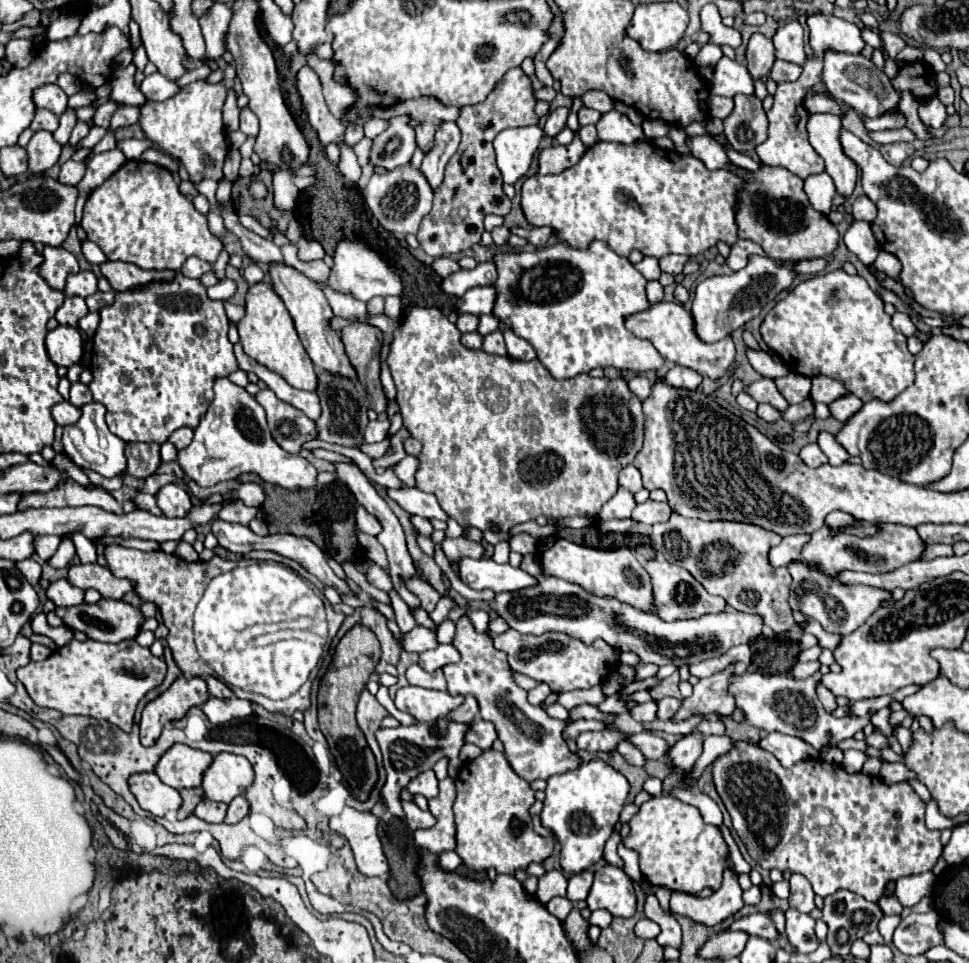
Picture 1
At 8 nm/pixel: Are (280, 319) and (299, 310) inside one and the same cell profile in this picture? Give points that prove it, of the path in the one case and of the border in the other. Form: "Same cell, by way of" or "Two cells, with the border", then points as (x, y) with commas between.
Two cells, with the border (273, 288), (274, 292), (284, 302), (286, 310), (290, 313), (296, 332), (315, 367)

